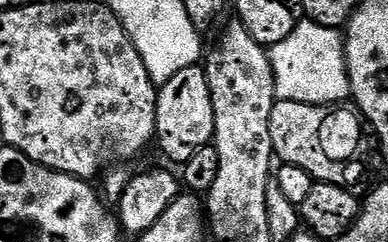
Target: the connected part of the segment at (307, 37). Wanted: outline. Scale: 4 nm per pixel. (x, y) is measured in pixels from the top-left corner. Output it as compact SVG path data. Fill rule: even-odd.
M305 20L278 44L270 48L276 97L282 102L314 104L315 106L334 106L344 104L352 98L352 85L348 75L348 62L344 58L344 34L337 27L323 26L311 20Z

